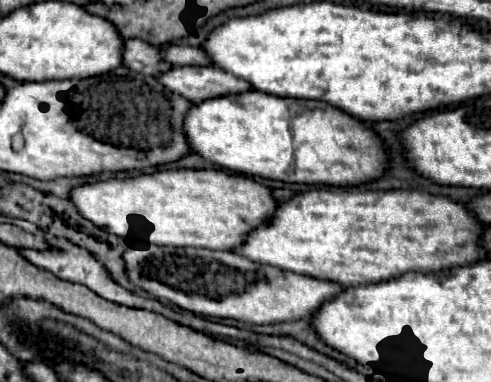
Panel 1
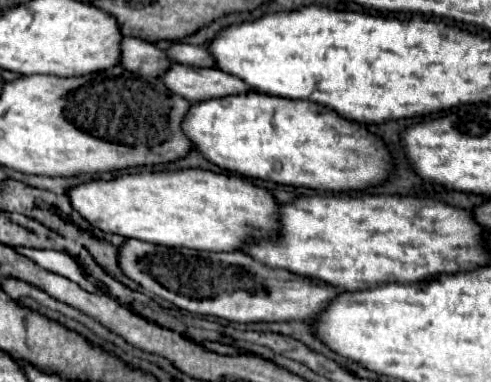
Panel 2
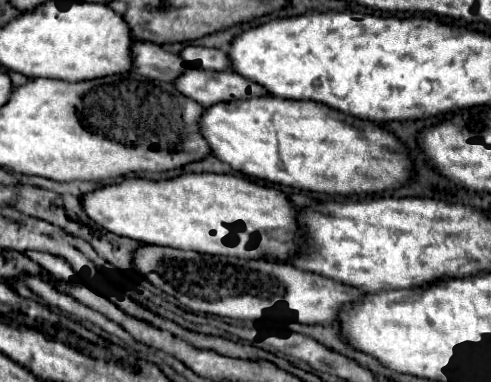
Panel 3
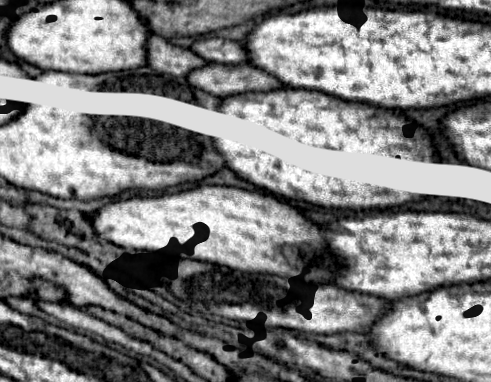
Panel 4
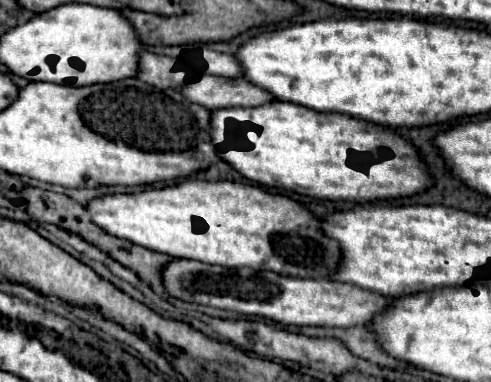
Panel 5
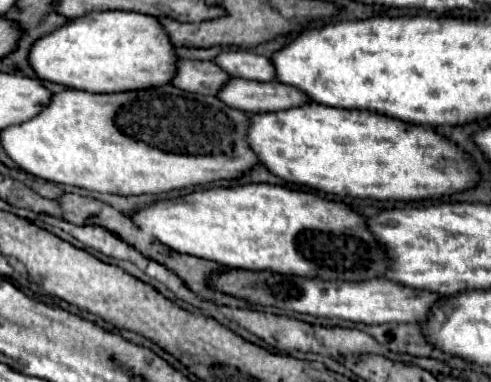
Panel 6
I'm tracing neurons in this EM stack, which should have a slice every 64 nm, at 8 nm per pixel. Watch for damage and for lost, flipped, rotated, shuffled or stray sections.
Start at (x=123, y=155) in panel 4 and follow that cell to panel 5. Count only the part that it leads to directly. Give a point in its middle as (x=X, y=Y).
(x=125, y=133)

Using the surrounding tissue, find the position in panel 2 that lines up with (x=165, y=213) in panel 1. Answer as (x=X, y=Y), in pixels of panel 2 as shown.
(x=148, y=209)

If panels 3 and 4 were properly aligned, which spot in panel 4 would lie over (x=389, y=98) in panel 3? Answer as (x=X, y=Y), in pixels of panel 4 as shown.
(x=391, y=87)

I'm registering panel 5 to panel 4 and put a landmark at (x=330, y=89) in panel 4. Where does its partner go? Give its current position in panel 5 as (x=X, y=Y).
(x=306, y=101)

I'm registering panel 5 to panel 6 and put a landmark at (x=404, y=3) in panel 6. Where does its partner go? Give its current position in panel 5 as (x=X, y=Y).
(x=384, y=6)

